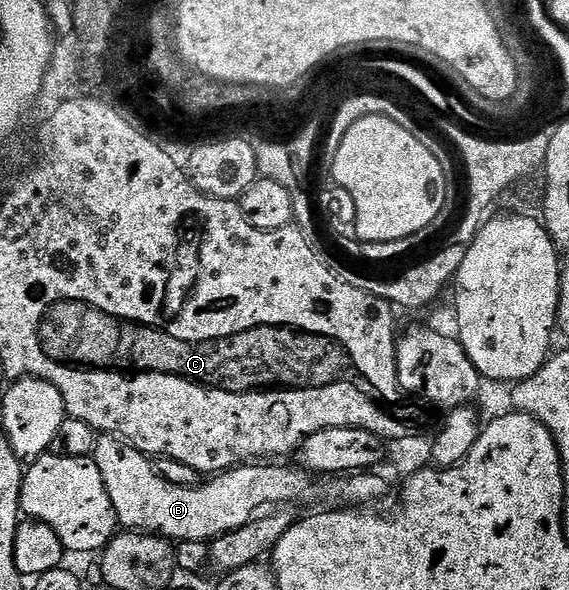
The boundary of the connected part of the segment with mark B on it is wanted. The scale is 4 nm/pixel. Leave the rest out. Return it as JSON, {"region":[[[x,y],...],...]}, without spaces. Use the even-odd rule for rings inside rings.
{"region":[[[112,435],[98,436],[92,458],[99,467],[99,475],[103,475],[107,495],[111,495],[111,507],[115,507],[118,526],[129,531],[151,533],[174,543],[208,543],[243,527],[266,507],[289,507],[292,501],[313,501],[321,493],[314,474],[300,467],[292,469],[289,465],[281,465],[285,463],[242,463],[202,480],[198,486],[179,487],[167,483],[146,454]]]}

